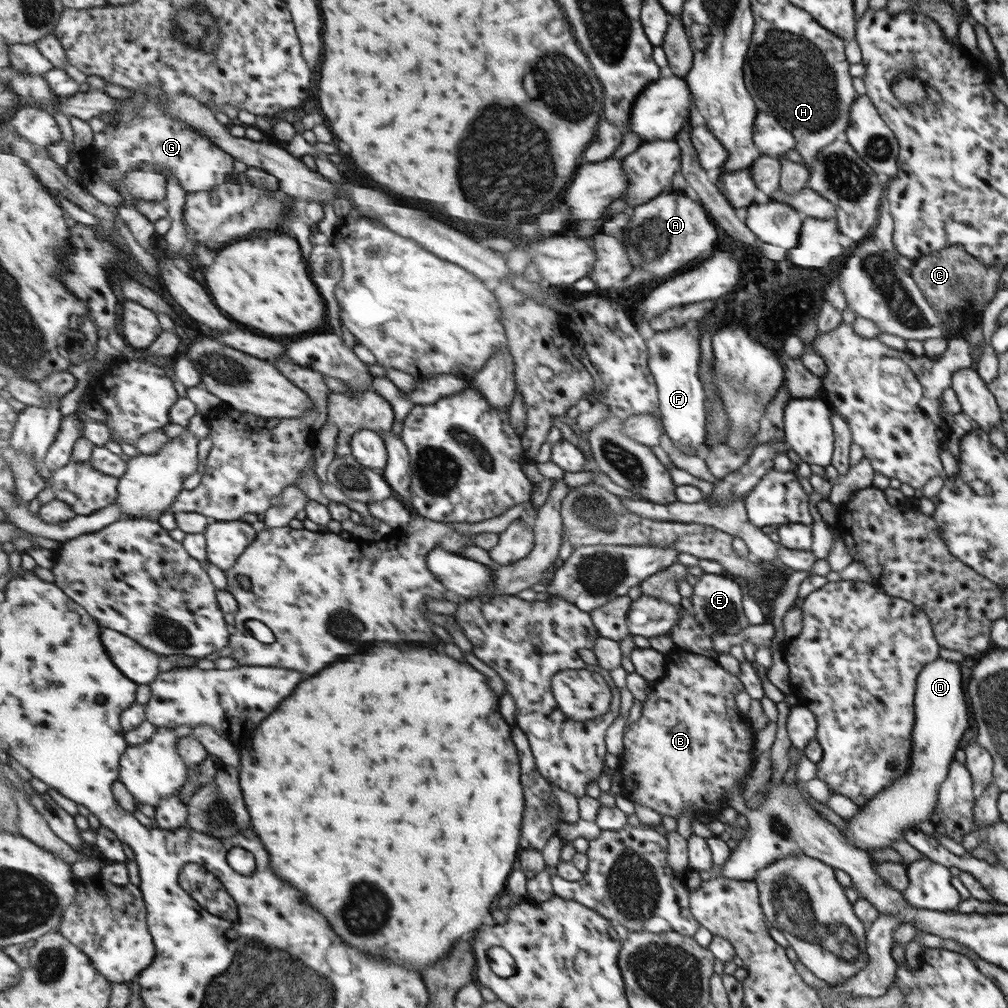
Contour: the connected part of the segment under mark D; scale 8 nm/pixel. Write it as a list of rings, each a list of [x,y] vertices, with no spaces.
[[[940,658],[932,660],[931,663],[927,663],[923,667],[917,679],[915,705],[916,726],[912,732],[913,755],[910,755],[910,767],[903,776],[894,780],[892,786],[884,788],[874,795],[874,798],[870,798],[865,804],[858,806],[858,812],[852,818],[844,820],[847,827],[841,836],[867,854],[869,854],[868,850],[887,847],[893,841],[901,840],[905,836],[905,832],[909,832],[909,830],[917,831],[917,824],[925,822],[925,820],[928,821],[932,815],[940,784],[947,778],[947,768],[951,766],[949,762],[953,758],[955,746],[967,728],[967,708],[965,708],[963,690],[961,690],[961,674],[959,674],[959,666],[956,662]]]

